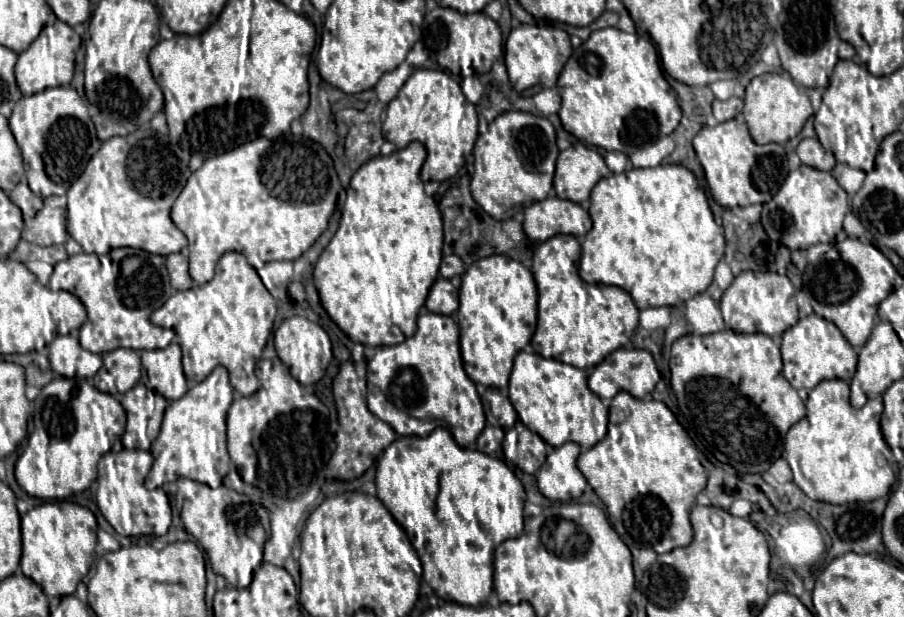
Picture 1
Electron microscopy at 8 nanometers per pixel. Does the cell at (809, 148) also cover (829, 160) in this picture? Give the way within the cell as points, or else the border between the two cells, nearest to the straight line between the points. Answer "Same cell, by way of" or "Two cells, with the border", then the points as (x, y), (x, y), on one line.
Same cell, by way of (826, 163)

